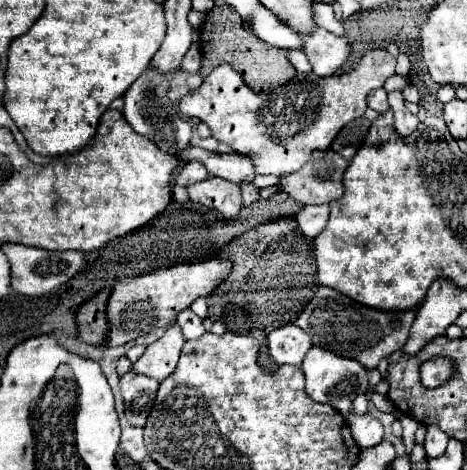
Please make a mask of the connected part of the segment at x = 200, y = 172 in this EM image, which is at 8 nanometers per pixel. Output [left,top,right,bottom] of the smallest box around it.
[175,162,209,186]

